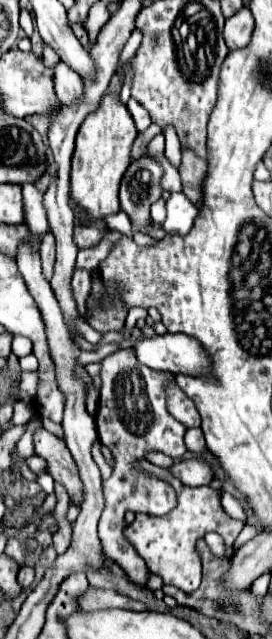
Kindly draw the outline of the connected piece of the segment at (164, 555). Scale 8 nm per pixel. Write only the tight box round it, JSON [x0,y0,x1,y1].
[124,460,244,590]

